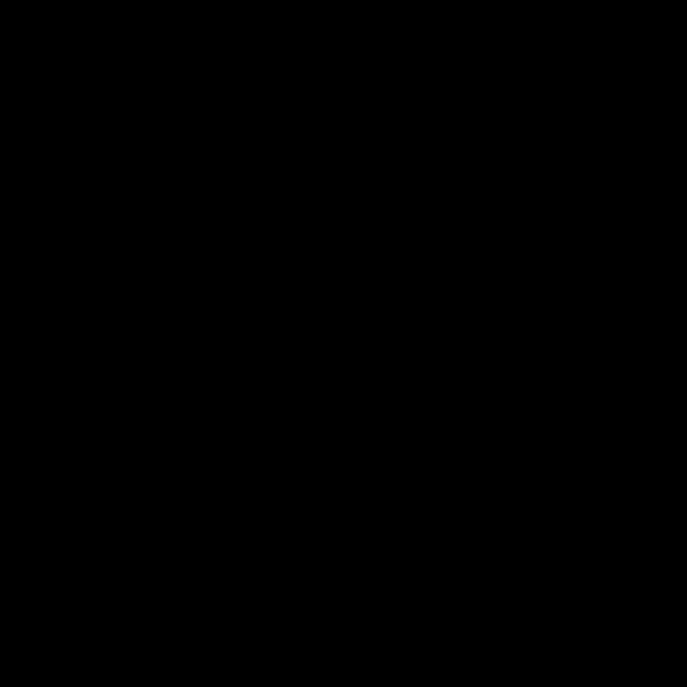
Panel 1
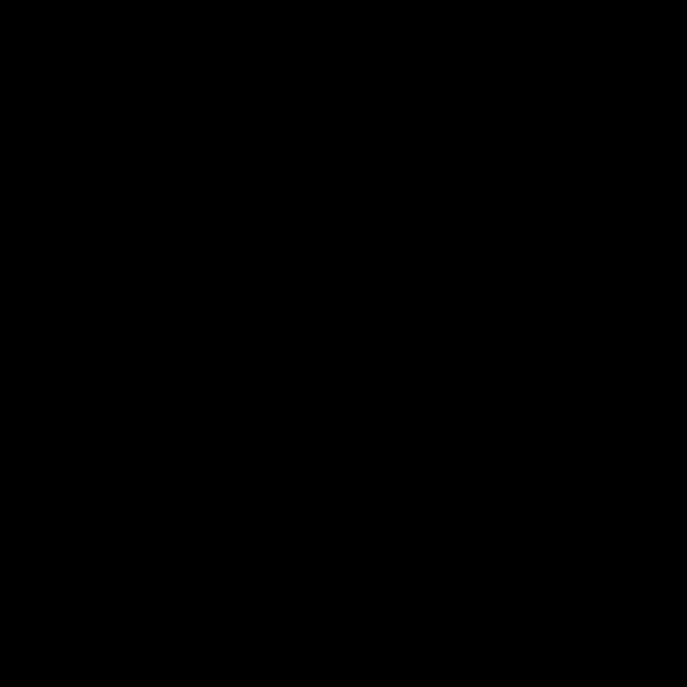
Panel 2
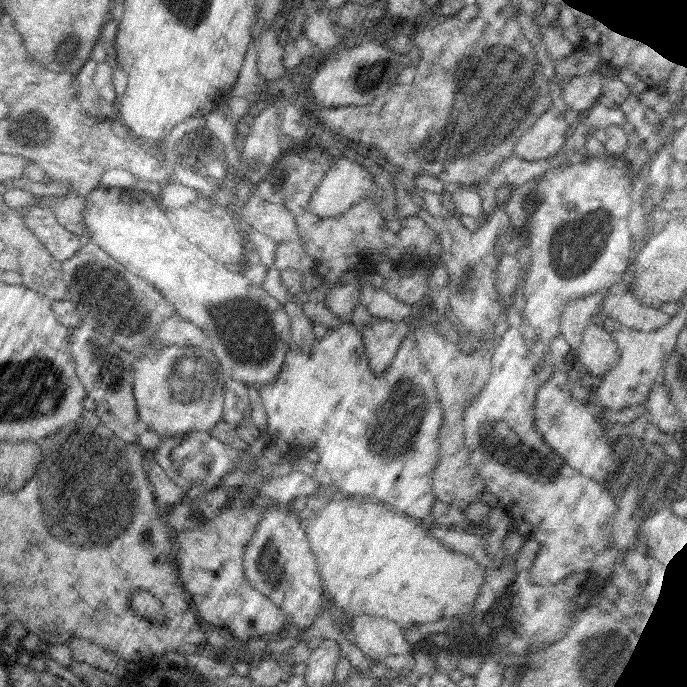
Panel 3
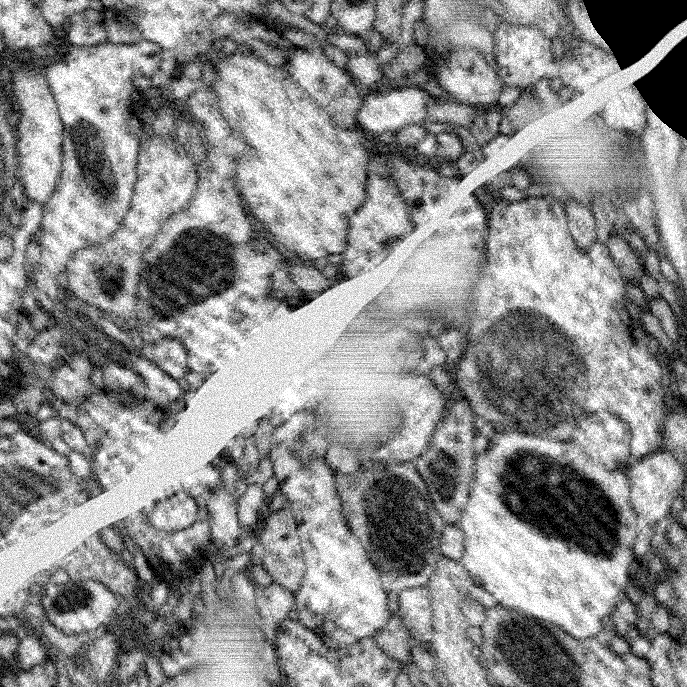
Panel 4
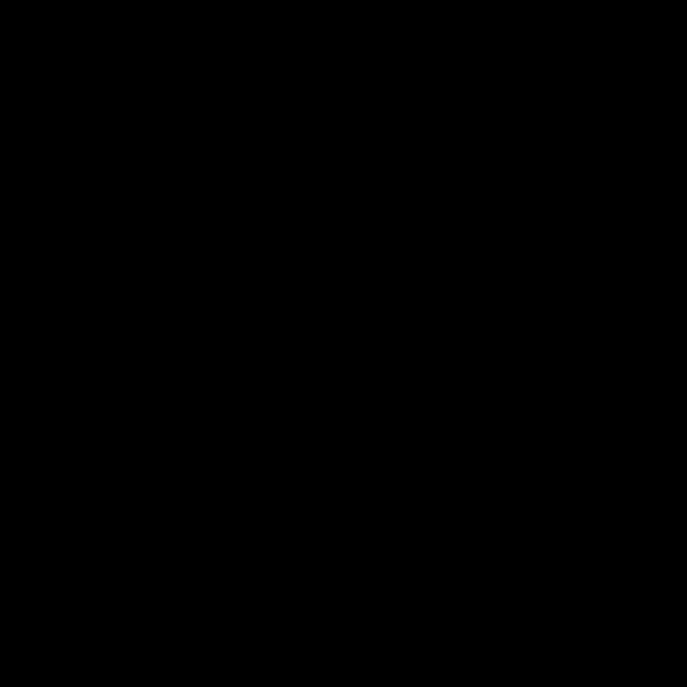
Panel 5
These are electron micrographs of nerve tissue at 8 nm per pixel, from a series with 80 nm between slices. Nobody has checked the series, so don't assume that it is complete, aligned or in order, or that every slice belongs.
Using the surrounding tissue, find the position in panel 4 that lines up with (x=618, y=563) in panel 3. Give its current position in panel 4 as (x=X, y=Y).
(x=83, y=23)

